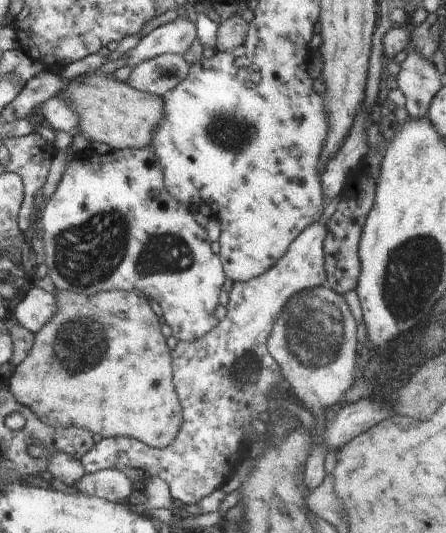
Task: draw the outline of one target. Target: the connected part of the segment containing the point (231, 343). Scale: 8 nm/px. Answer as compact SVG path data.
M315 221L315 223L307 226L301 233L297 236L297 239L289 245L289 249L287 253L271 267L265 271L265 273L261 273L259 277L255 277L255 279L250 279L249 281L243 282L233 282L233 287L229 294L229 302L227 303L226 315L223 320L219 320L217 325L209 331L207 335L203 335L201 339L197 339L195 341L179 341L175 348L170 351L172 357L172 380L173 387L177 392L177 397L179 398L181 407L182 407L182 424L179 433L177 433L177 437L175 437L175 441L171 443L171 445L167 445L165 449L157 449L151 447L142 441L139 441L135 438L129 437L111 437L111 438L102 438L99 443L94 444L94 446L80 457L80 462L82 463L84 470L87 474L92 474L97 471L101 471L103 469L119 469L119 471L123 471L127 477L133 482L134 487L141 487L142 484L148 482L151 477L159 477L159 479L163 479L165 483L169 486L170 495L172 499L177 499L177 501L181 501L184 505L197 504L203 497L213 493L216 489L220 489L220 486L223 486L231 477L233 477L236 473L237 459L239 459L239 447L241 447L241 443L245 443L246 439L257 438L257 434L253 431L253 421L258 421L257 419L262 419L265 423L268 423L267 420L267 407L269 403L269 399L273 397L278 397L280 392L282 391L282 387L285 385L282 377L282 373L280 372L279 365L277 362L271 357L269 353L269 349L267 347L267 338L273 329L273 325L275 325L275 321L277 321L277 317L279 317L279 312L283 307L285 307L285 303L295 295L298 291L303 291L303 289L313 289L313 287L321 287L325 285L327 279L327 273L325 271L325 261L324 255L325 251L323 251L323 241L325 241L325 235L327 235L327 223L322 223L321 221Z

